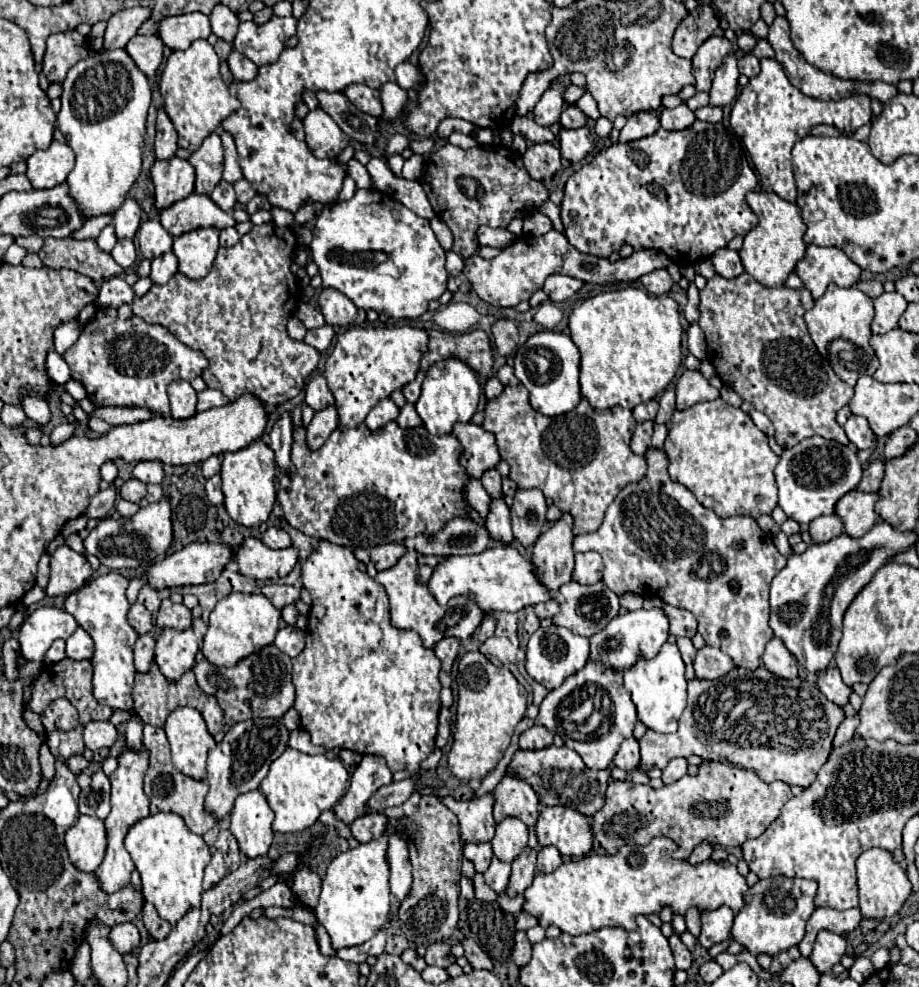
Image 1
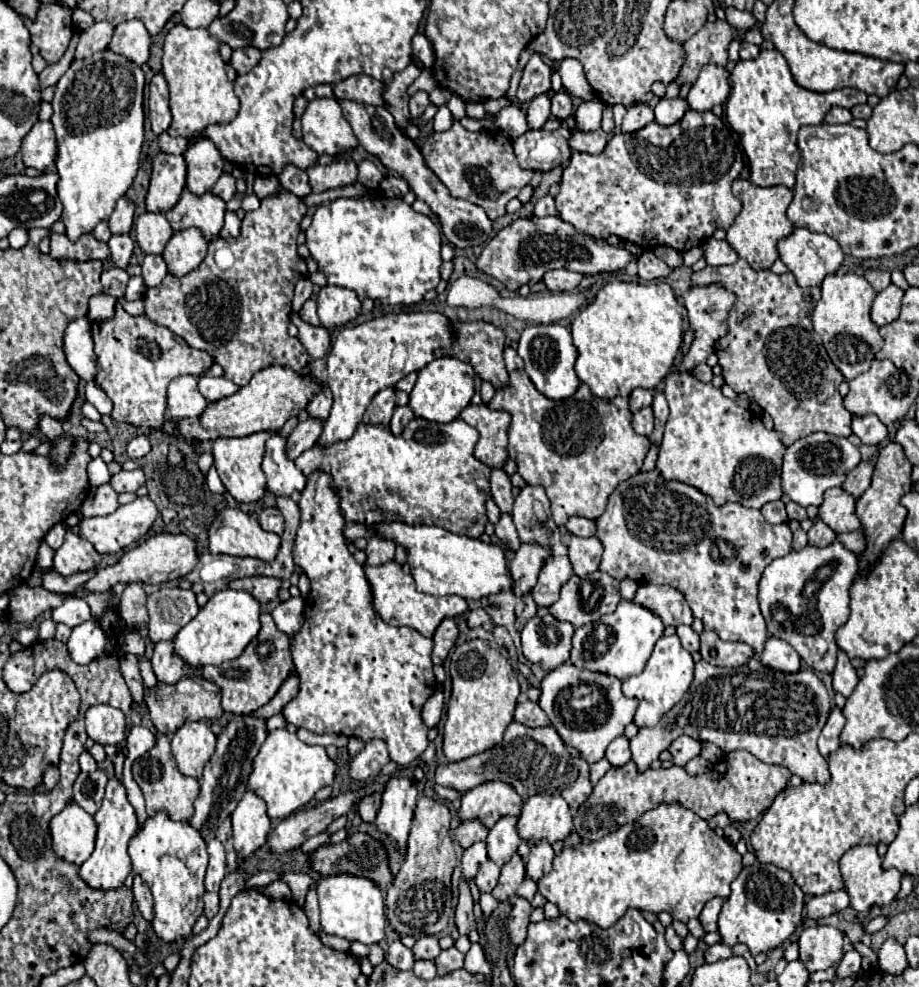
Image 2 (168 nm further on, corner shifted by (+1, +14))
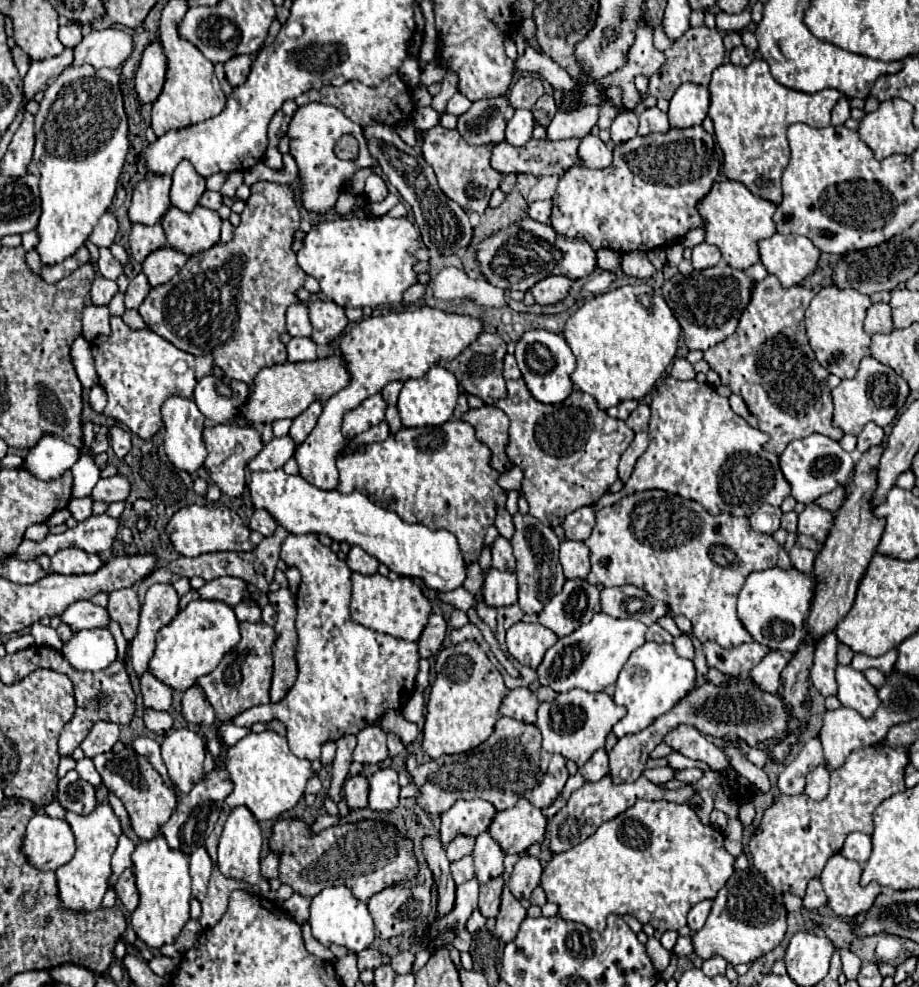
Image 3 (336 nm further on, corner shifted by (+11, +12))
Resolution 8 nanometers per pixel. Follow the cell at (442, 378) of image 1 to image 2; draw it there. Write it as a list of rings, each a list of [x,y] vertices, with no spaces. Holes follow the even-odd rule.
[[[438,358],[430,362],[426,368],[418,372],[418,380],[414,390],[410,392],[410,408],[414,416],[430,420],[430,422],[452,422],[458,414],[470,404],[474,394],[474,370],[470,364],[460,362],[458,358]]]

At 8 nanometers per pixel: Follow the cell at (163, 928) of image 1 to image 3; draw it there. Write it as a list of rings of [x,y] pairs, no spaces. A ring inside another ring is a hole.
[[[126,868],[120,876],[118,876],[118,882],[114,884],[114,890],[120,898],[120,902],[126,906],[128,912],[134,912],[138,908],[138,890],[136,890],[136,884],[134,884],[134,874],[130,868]]]

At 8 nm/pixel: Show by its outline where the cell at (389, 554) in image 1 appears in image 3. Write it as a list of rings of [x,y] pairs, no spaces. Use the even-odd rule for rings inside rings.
[[[352,546],[352,550],[348,552],[346,562],[348,562],[348,568],[352,572],[358,572],[358,574],[364,574],[364,576],[374,574],[378,570],[378,564],[380,564],[374,556],[370,556],[368,552],[364,552],[358,546]]]

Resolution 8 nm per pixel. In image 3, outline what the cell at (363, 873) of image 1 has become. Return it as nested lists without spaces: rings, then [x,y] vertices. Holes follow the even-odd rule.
[[[334,886],[334,888],[324,888],[320,894],[316,894],[312,898],[310,904],[310,926],[312,926],[312,934],[314,938],[324,944],[340,944],[348,950],[366,950],[376,934],[374,934],[374,922],[372,916],[368,912],[368,906],[364,902],[360,902],[358,898],[354,898],[354,894],[346,888],[346,886]]]

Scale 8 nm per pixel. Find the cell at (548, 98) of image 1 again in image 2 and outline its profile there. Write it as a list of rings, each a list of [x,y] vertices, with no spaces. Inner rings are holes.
[[[548,94],[534,96],[528,102],[528,110],[526,110],[530,130],[540,130],[546,124],[548,116],[550,116],[550,98],[548,98]]]

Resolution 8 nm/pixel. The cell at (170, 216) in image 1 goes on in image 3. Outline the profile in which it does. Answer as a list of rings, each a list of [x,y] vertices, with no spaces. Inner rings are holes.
[[[196,206],[192,212],[170,208],[162,218],[168,244],[188,256],[214,246],[220,240],[220,216],[216,210]]]

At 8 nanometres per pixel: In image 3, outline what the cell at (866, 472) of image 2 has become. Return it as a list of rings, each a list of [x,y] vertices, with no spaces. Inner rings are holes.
[[[838,486],[838,488],[834,488],[834,492],[830,492],[830,494],[826,494],[826,496],[820,496],[820,498],[816,500],[816,504],[822,506],[822,508],[826,508],[828,512],[836,514],[836,512],[840,510],[840,506],[842,506],[844,496],[846,496],[846,488]]]

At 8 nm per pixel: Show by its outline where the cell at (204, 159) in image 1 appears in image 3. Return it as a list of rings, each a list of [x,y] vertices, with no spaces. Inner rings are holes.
[[[182,160],[172,174],[172,190],[170,190],[172,206],[182,208],[184,212],[192,212],[204,190],[206,178],[196,172],[190,160]]]

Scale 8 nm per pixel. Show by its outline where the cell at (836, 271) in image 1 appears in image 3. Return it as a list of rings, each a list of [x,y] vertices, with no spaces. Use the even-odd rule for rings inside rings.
[[[774,234],[758,242],[760,260],[766,266],[768,274],[778,276],[784,288],[800,284],[810,276],[820,260],[820,248],[812,244],[810,238],[798,234]]]

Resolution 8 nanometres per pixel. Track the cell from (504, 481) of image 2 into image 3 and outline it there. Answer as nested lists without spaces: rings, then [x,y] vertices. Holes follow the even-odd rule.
[[[496,508],[496,522],[494,526],[498,528],[498,532],[502,536],[506,536],[510,540],[510,536],[514,534],[514,524],[512,524],[512,516],[508,514],[506,508]]]

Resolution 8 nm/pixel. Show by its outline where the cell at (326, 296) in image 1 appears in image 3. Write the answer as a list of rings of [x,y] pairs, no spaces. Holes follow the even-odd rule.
[[[316,300],[308,304],[308,310],[310,310],[310,322],[312,322],[312,340],[316,344],[332,342],[348,326],[344,308],[334,302]]]

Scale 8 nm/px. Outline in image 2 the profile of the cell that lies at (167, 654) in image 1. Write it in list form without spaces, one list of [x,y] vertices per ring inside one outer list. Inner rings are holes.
[[[158,642],[154,646],[154,656],[150,662],[158,682],[176,684],[184,676],[184,660],[174,654],[172,642]]]

